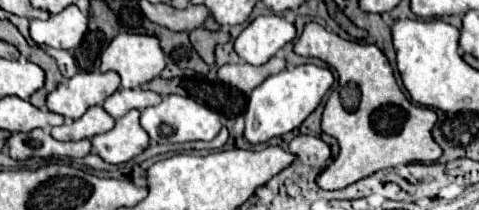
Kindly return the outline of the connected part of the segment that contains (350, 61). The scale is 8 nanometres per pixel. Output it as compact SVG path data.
M308 23L302 35L294 41L294 53L326 61L338 71L340 85L354 81L360 87L360 105L356 111L346 111L338 97L330 99L324 107L322 131L336 137L340 153L316 179L322 189L344 189L380 169L412 161L436 161L442 155L440 145L432 137L436 113L408 103L394 79L394 71L386 55L376 45L360 45L326 31L318 23Z

